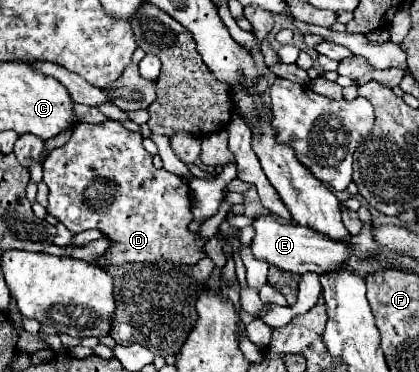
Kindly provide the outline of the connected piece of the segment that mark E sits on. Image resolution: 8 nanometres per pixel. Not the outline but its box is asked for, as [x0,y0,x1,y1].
[250,207,378,275]

